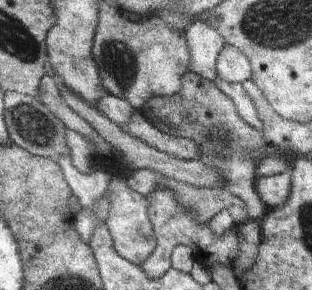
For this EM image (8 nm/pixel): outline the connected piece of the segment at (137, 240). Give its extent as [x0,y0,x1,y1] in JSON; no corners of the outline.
[105,177,157,265]

